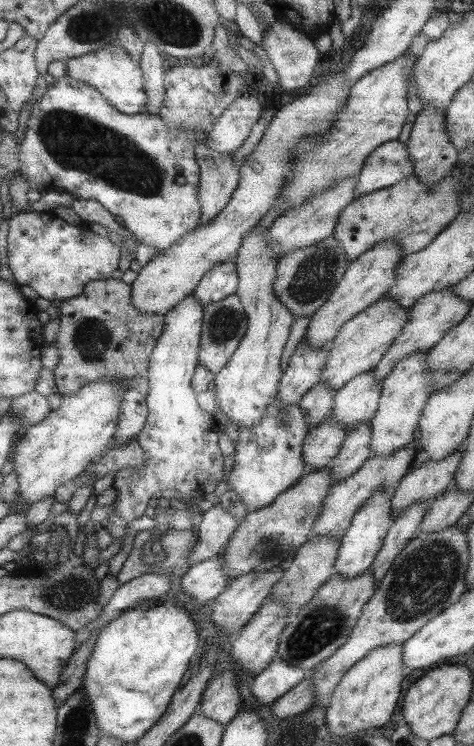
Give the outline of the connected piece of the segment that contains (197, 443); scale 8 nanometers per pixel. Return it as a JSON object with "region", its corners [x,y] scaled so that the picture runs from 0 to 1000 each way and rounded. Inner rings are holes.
{"region":[[[401,394],[348,426],[348,442],[323,471],[310,501],[314,504],[312,560],[304,574],[289,582],[289,592],[304,603],[308,619],[295,630],[295,668],[291,670],[245,670],[222,708],[238,724],[266,718],[270,702],[295,692],[329,660],[376,657],[405,665],[439,643],[473,641],[473,614],[460,601],[460,570],[451,560],[426,550],[414,539],[401,509],[422,489],[424,444],[432,418]]]}

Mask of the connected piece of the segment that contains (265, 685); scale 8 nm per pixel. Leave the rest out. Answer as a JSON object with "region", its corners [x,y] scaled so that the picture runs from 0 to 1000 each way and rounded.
{"region":[[[576,885],[532,917],[532,938],[540,946],[570,945],[586,940],[612,924],[646,909],[650,898],[612,893],[599,885]]]}

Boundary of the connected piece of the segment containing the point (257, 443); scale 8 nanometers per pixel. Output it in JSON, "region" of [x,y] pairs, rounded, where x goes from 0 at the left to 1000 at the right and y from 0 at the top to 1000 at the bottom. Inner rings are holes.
{"region":[[[578,534],[561,544],[561,554],[553,555],[553,560],[536,571],[502,574],[498,618],[481,639],[481,655],[494,657],[527,685],[576,676],[591,661],[624,650],[650,633],[637,614],[637,595],[652,576],[646,555],[637,555],[631,542],[616,542],[605,547],[591,534]],[[591,552],[599,555],[599,564],[586,562]]]}

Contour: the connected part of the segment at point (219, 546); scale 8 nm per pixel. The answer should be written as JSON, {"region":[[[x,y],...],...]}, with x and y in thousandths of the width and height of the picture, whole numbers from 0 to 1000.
{"region":[[[464,676],[451,677],[430,686],[418,708],[418,727],[401,739],[397,763],[407,756],[466,743],[485,725],[489,714],[498,713],[502,701],[506,697],[473,684]]]}

